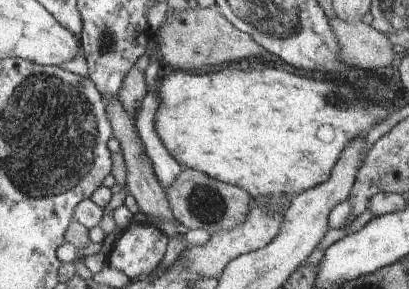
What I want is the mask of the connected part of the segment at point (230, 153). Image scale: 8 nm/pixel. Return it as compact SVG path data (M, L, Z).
M227 64L226 68L222 68L219 71L202 74L195 74L193 71L175 70L170 74L163 75L161 80L159 90L161 92L161 106L159 106L155 116L155 128L159 138L165 143L167 150L177 162L181 163L181 166L201 171L203 174L208 174L211 178L219 180L219 182L238 186L252 197L260 197L261 195L277 196L280 194L293 197L305 192L305 190L319 186L323 182L327 182L331 178L335 164L339 162L339 158L342 157L346 146L354 142L355 138L366 136L371 128L375 128L379 122L383 122L393 112L391 108L385 108L385 106L377 104L371 98L365 98L365 114L347 114L347 110L353 108L353 106L324 106L324 103L329 103L327 101L327 94L330 92L329 88L329 84L327 85L324 81L312 80L312 78L307 78L305 75L299 76L299 74L293 74L293 72L286 72L283 68L274 68L272 66L268 66L263 70L250 68L239 70L235 66Z

